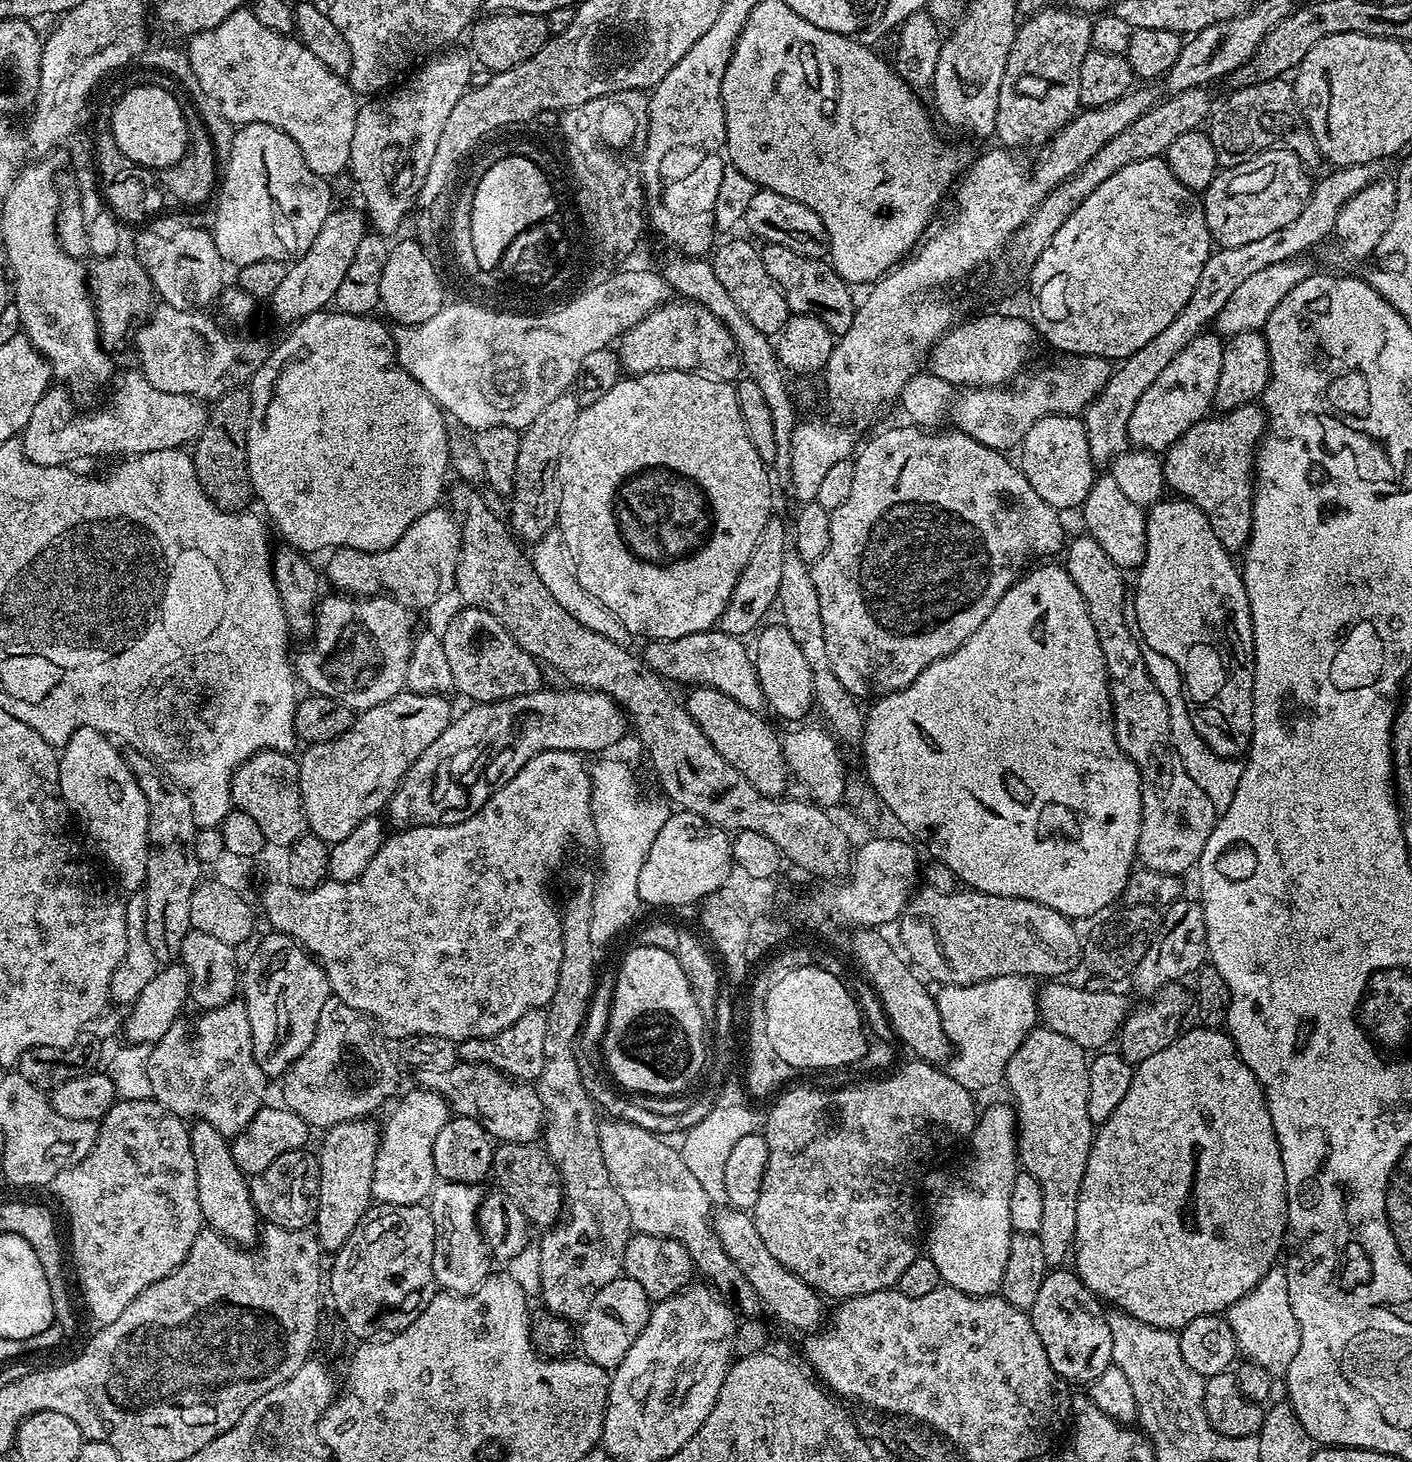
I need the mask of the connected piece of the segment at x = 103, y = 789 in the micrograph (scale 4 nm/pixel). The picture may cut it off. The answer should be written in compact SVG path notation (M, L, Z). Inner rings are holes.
M96 728L74 730L58 756L60 797L78 824L80 819L81 826L88 831L105 862L116 871L115 883L125 893L139 893L144 886L148 865L148 803L146 794L142 794L142 786L130 770L125 753L120 753L115 746Z

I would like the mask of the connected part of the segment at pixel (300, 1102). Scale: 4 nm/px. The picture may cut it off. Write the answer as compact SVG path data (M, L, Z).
M328 999L318 1018L314 1042L282 1077L283 1107L298 1114L309 1129L327 1130L347 1120L371 1117L372 1111L382 1107L396 1092L398 1064L383 1043L367 1016L346 1006L346 1002Z

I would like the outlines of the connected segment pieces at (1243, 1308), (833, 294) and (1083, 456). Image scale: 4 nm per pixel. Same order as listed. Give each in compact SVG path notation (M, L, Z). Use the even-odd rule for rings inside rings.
M1274 1266L1254 1290L1229 1306L1226 1319L1230 1330L1234 1330L1236 1346L1243 1359L1266 1366L1266 1370L1274 1374L1287 1373L1290 1362L1294 1362L1294 1354L1298 1354L1300 1331L1298 1318L1294 1318L1294 1309L1290 1307L1288 1274L1283 1267Z
M764 244L760 248L760 257L762 266L766 266L766 274L770 274L770 278L774 278L774 282L782 290L789 313L816 316L836 338L844 336L846 330L850 330L850 322L854 322L858 304L855 299L852 301L853 289L848 281L840 277L827 259L815 260L809 256L794 254L794 250L786 250L786 246L777 244Z
M1047 416L1030 430L1018 445L1018 467L1026 482L1038 490L1038 498L1057 510L1079 509L1090 494L1098 475L1097 465L1090 458L1090 442L1086 442L1086 430L1080 416Z

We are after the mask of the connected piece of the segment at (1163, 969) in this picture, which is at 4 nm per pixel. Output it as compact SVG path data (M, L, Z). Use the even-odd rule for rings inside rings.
M1181 898L1179 900L1175 900L1175 902L1171 904L1170 911L1167 913L1167 915L1163 917L1160 928L1156 932L1156 937L1154 937L1150 942L1150 950L1146 950L1146 954L1142 954L1142 962L1138 962L1138 966L1132 972L1132 975L1130 977L1130 984L1133 984L1133 986L1136 987L1137 994L1140 996L1144 996L1143 998L1151 998L1155 996L1161 988L1165 988L1165 986L1167 986L1168 984L1175 984L1177 982L1187 981L1187 976L1190 975L1191 977L1193 974L1196 974L1202 967L1205 966L1206 961L1208 960L1208 943L1206 942L1206 914L1204 913L1204 906L1199 899L1188 899L1189 898Z

